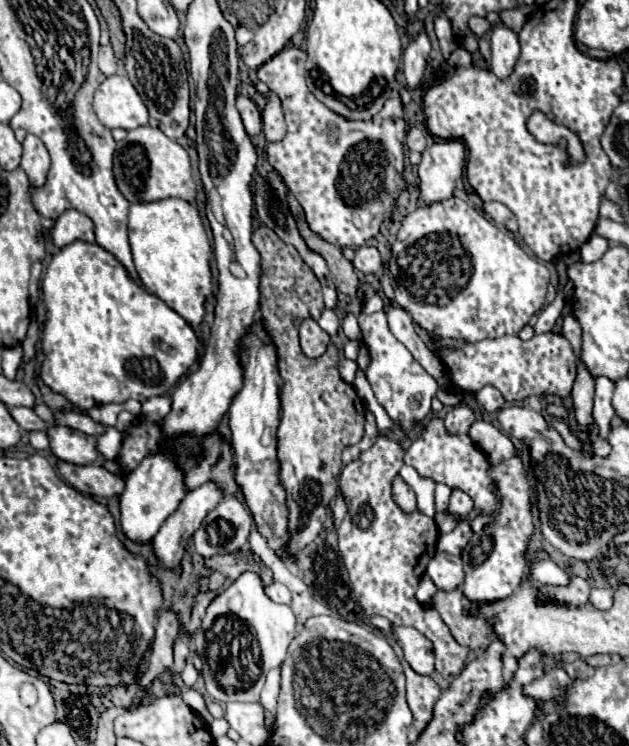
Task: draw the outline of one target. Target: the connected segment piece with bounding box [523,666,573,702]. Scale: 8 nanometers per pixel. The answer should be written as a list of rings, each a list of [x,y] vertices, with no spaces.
[[[557,666],[557,668],[551,668],[543,678],[527,684],[523,688],[523,692],[531,698],[555,702],[555,700],[559,700],[559,696],[563,696],[567,686],[571,686],[571,684],[573,684],[573,680],[567,676],[567,672]]]

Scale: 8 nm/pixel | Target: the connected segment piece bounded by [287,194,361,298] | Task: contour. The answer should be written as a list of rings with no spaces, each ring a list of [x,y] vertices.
[[[293,194],[287,196],[287,202],[289,202],[289,208],[291,208],[293,218],[297,220],[297,226],[299,226],[299,232],[301,232],[305,244],[307,244],[313,252],[317,252],[317,254],[321,254],[321,256],[325,258],[325,262],[327,262],[327,266],[329,266],[329,270],[331,270],[331,276],[333,276],[333,282],[335,282],[337,290],[343,292],[343,294],[347,294],[349,298],[357,298],[357,294],[359,294],[359,284],[361,284],[361,282],[359,282],[359,276],[357,276],[353,264],[351,264],[347,258],[343,258],[343,254],[341,254],[341,250],[339,250],[337,246],[329,244],[327,240],[319,238],[317,234],[313,234],[313,232],[309,230],[309,226],[307,226],[307,222],[305,222],[303,208],[299,206],[299,202],[295,200]]]

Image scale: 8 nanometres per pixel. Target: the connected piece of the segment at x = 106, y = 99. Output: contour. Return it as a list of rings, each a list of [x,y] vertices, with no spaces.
[[[109,76],[95,92],[93,108],[97,118],[109,128],[139,128],[145,126],[149,120],[147,106],[143,104],[141,96],[127,80],[127,76]]]

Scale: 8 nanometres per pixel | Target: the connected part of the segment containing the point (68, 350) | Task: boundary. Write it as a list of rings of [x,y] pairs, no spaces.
[[[75,240],[71,244],[67,244],[67,248],[61,248],[49,262],[47,266],[47,272],[45,272],[45,278],[41,282],[41,290],[43,290],[43,304],[45,304],[45,310],[47,310],[47,324],[45,324],[45,330],[43,330],[43,340],[41,340],[41,348],[45,350],[45,362],[43,362],[43,368],[41,368],[41,378],[43,382],[53,390],[53,392],[59,392],[63,394],[69,402],[73,402],[77,406],[79,412],[89,412],[89,408],[97,406],[97,404],[109,404],[109,402],[115,402],[115,404],[123,404],[127,402],[129,398],[133,400],[139,400],[139,402],[145,402],[153,396],[163,396],[163,394],[169,394],[175,384],[179,382],[179,378],[187,372],[187,368],[195,362],[197,358],[197,346],[199,346],[199,340],[193,332],[193,328],[175,312],[171,310],[163,300],[159,300],[157,296],[149,294],[145,290],[145,286],[137,284],[127,268],[123,268],[123,264],[111,254],[107,252],[105,248],[101,248],[99,244],[95,242],[83,242],[83,240]]]

